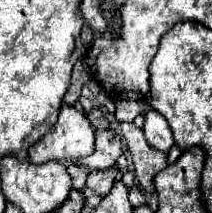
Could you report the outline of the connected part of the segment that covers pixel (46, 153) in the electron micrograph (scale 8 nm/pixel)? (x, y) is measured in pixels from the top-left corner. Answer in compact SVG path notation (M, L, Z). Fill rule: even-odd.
M63 104L53 128L29 148L29 162L65 162L93 154L93 126L87 116L73 106Z

